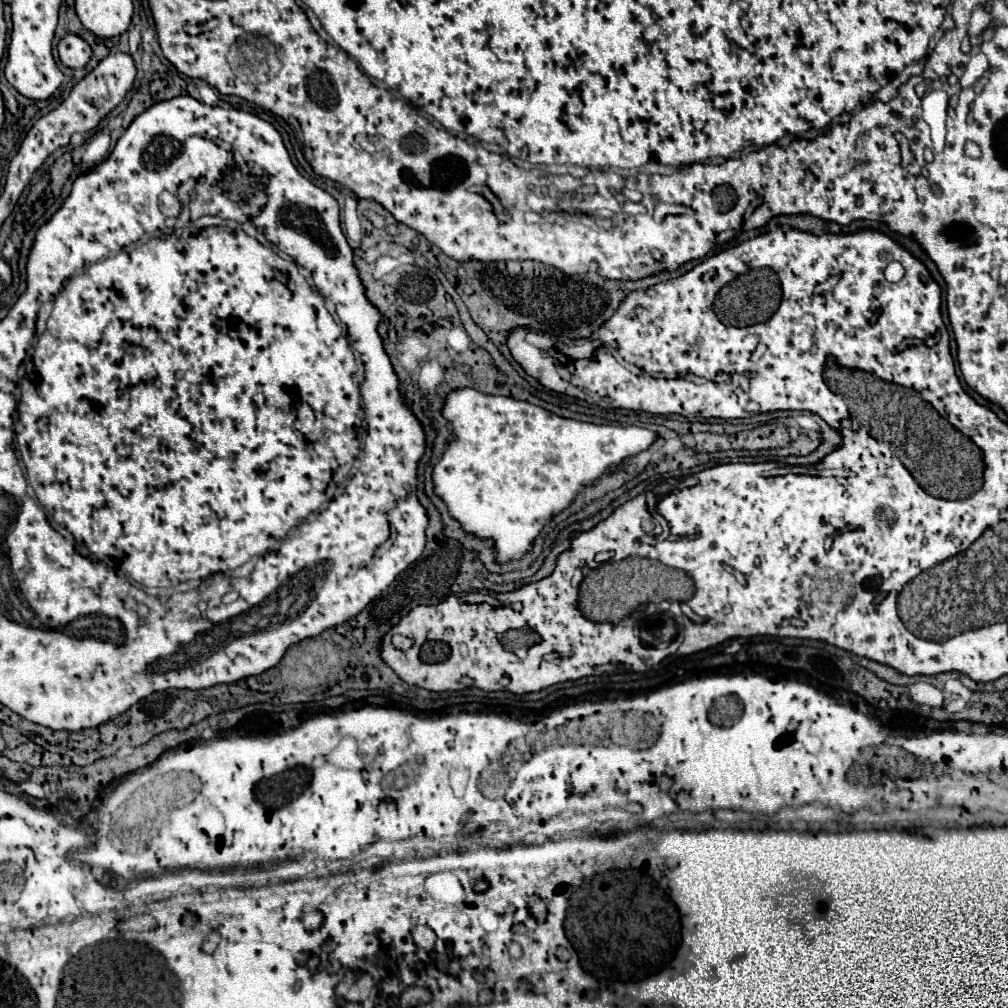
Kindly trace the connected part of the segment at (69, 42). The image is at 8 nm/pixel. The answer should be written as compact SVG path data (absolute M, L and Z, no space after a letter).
M68 33L60 43L58 43L58 55L60 55L60 61L70 67L70 69L80 69L88 63L88 59L92 57L92 49L90 45L78 37L78 35L72 35Z

